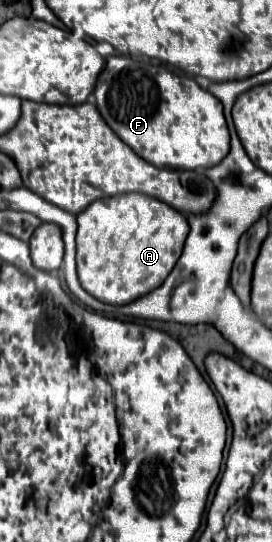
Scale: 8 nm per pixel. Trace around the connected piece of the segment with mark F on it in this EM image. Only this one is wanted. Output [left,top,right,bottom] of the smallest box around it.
[95,56,229,170]

